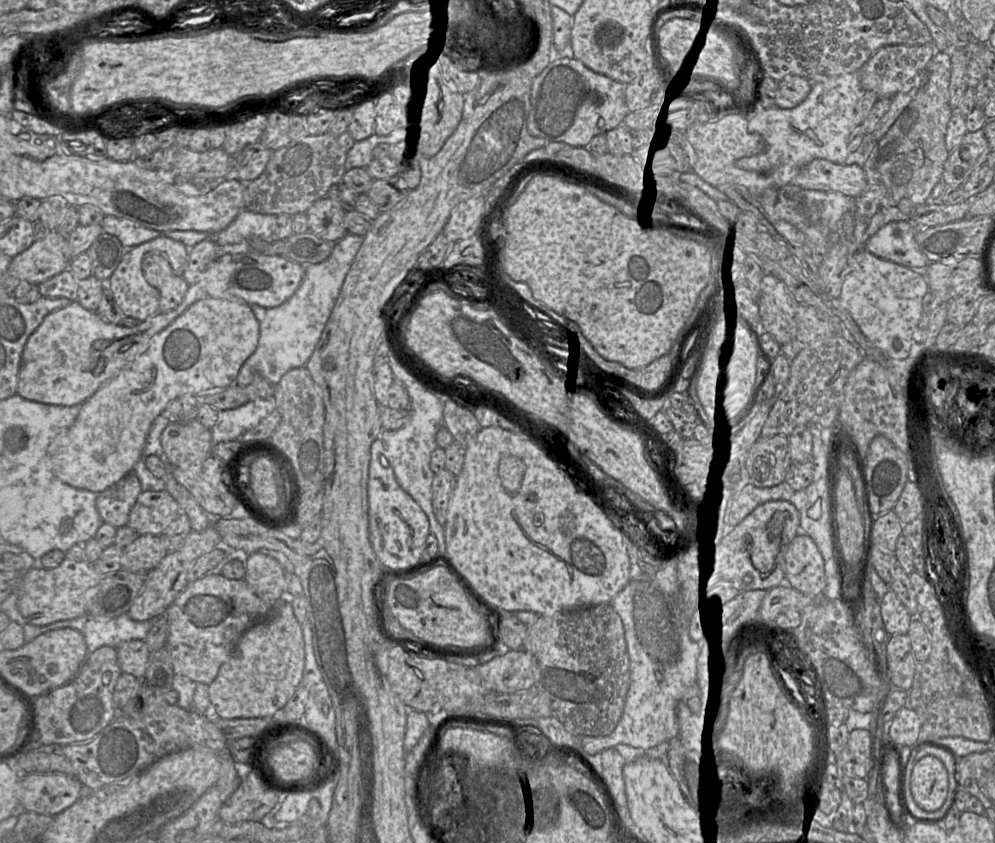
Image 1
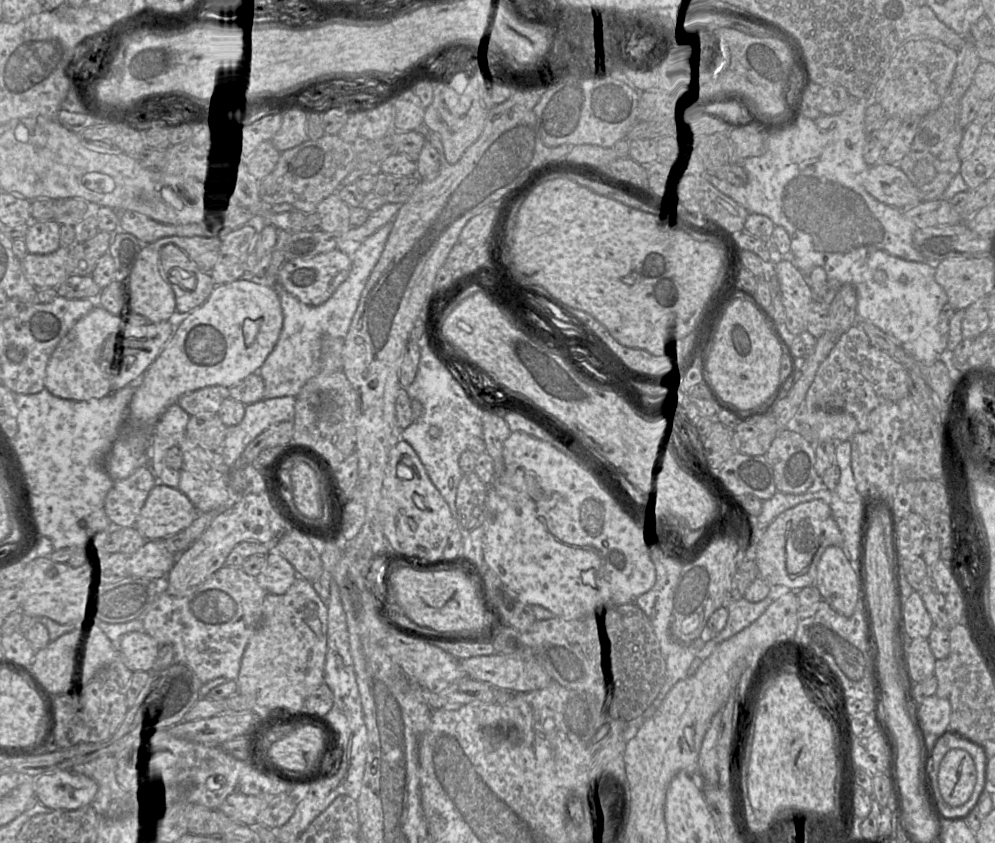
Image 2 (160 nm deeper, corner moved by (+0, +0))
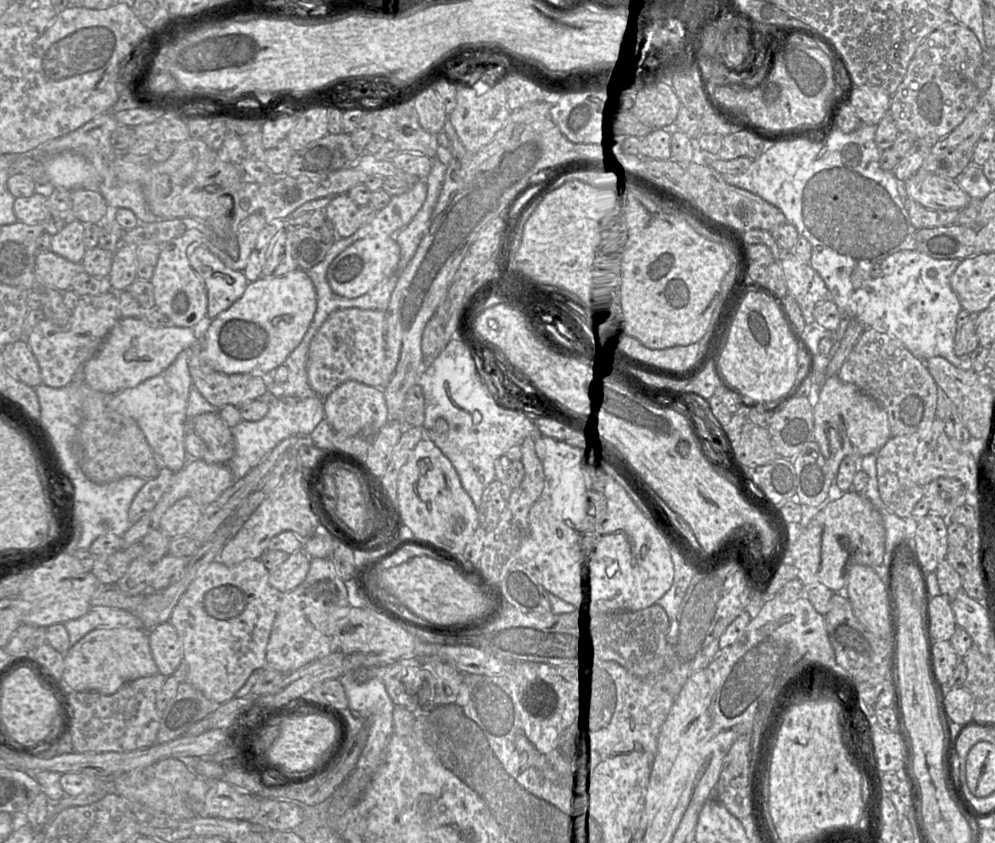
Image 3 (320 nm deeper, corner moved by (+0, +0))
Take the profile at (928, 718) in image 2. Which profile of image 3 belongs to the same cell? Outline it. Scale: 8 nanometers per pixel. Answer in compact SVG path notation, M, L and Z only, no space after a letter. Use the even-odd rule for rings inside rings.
M964 687L942 693L942 710L947 719L955 724L968 725L973 722L975 700Z

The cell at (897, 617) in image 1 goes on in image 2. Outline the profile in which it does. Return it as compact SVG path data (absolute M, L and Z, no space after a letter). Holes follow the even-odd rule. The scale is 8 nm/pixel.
M913 591L903 601L903 629L905 639L928 638L934 624L920 595Z

